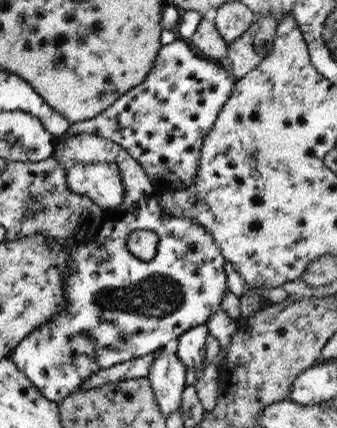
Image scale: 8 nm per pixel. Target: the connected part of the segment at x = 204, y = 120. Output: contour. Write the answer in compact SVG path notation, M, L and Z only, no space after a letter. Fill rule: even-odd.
M176 39L160 47L144 84L126 91L98 117L71 123L64 135L88 133L110 139L142 166L156 192L184 190L194 185L202 142L230 98L235 81L225 62L202 58L189 41Z

